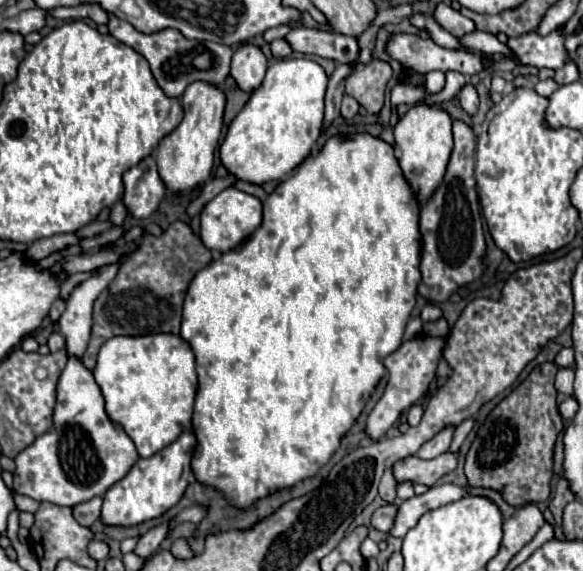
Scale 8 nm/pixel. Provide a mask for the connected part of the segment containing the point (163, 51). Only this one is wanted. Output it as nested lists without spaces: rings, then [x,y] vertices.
[[[109,16],[109,34],[121,40],[123,44],[131,46],[135,52],[139,52],[149,62],[155,82],[169,98],[179,98],[191,82],[203,80],[213,86],[219,86],[229,76],[229,64],[233,56],[233,50],[229,46],[217,44],[217,42],[197,42],[195,44],[193,40],[181,38],[177,30],[163,30],[161,34],[141,34],[129,22],[113,18],[113,16]]]

